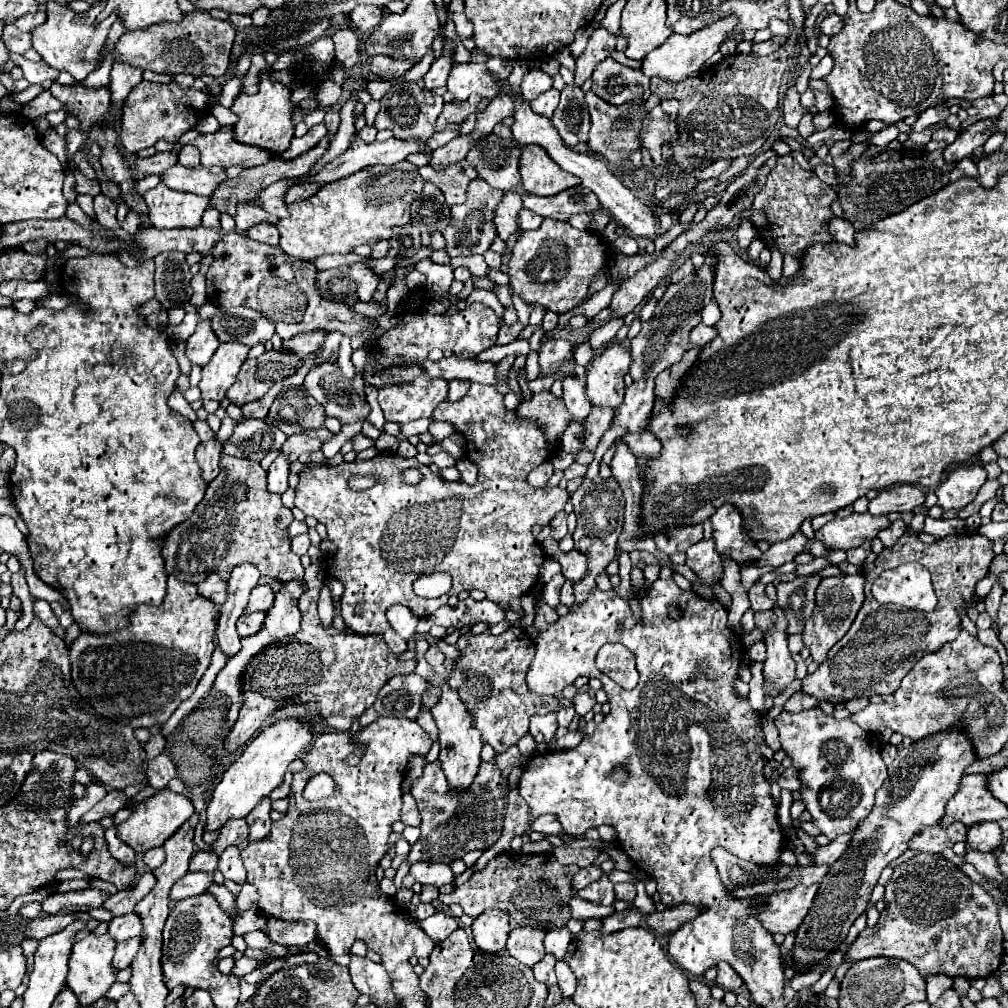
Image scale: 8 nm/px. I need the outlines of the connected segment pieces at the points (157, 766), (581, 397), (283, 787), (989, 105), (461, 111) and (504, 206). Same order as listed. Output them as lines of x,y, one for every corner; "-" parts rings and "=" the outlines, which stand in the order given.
160,754
146,764
146,780
154,790
162,790
174,776
176,768
166,754
=
564,378
564,396
562,398
564,398
566,410
572,414
572,422
586,418
592,410
584,394
584,382
576,378
=
287,770
287,772
284,776
284,780
282,781
282,784
280,784
280,786
278,786
276,789
274,789
269,794
268,797
272,801
288,797
288,795
290,793
290,788
291,788
292,777
293,777
293,774
291,773
291,771
=
992,95
977,99
972,103
973,106
977,107
979,112
975,116
969,116
962,123
961,129
959,131
960,133
963,132
968,126
981,119
999,116
1003,110
993,101
=
472,94
468,100
460,102
460,100
454,100
454,102
446,102
444,104
444,110
440,112
434,128
436,130
444,130
444,126
448,124
462,124
470,114
476,112
478,104
480,104
480,96
478,94
=
506,192
504,200
496,208
496,216
494,216
494,224
496,224
498,236
504,242
508,242
510,236
520,232
520,228
516,226
516,218
518,218
520,210
522,210
522,198
520,198
520,194
518,192

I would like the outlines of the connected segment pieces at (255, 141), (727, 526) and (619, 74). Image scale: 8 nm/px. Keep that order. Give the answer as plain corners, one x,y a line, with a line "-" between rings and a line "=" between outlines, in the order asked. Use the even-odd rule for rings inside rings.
262,70
258,80
258,92
246,94
244,90
240,90
240,94
234,98
232,112
240,116
238,124
234,126
236,140
242,144
260,146
264,150
270,150
272,154
282,154
290,146
290,140
294,136
294,124
292,124
294,102
290,98
292,98
292,90
282,82
274,80
272,72
=
732,504
720,506
710,518
710,522
714,528
714,542
718,554
728,554
738,564
758,560
762,556
762,550
748,536
742,514
740,510
736,510
736,506
=
614,58
600,62
592,74
592,92
610,104
624,104
648,90
648,78
638,68
628,68

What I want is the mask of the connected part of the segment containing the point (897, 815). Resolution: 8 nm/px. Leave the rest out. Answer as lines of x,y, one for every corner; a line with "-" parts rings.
958,726
916,740
898,752
896,760
888,766
888,778
876,794
872,812
852,832
844,858
834,862
822,878
812,908
796,930
796,944
792,952
800,968
820,962
832,948
844,942
852,922
870,904
870,894
880,872
908,848
908,840
920,828
942,820
944,806
956,794
966,766
974,760
976,752
972,738
968,738
968,732

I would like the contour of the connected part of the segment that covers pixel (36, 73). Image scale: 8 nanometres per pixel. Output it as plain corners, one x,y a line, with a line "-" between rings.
10,53
9,60
18,64
24,72
24,78
30,82
30,84
42,84
47,80
55,80
58,77
59,71
50,68
44,60
40,62
28,62
22,55

